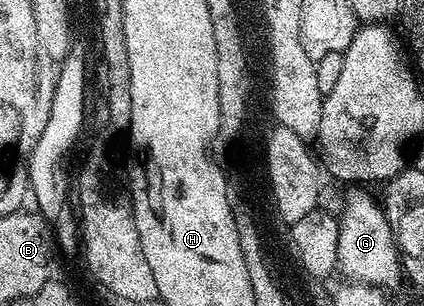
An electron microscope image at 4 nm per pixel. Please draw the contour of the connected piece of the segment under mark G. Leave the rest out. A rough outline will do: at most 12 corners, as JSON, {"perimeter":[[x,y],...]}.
{"perimeter":[[349,189],[337,266],[378,289],[402,282],[385,208]]}

